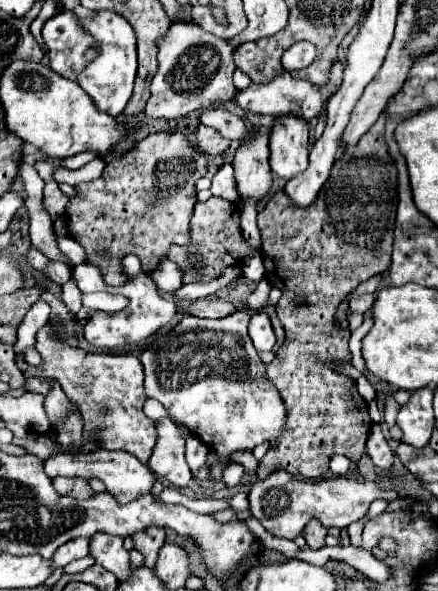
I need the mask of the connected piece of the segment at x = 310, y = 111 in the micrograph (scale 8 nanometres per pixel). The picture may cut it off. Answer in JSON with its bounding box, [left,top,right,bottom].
[233,58,345,118]

